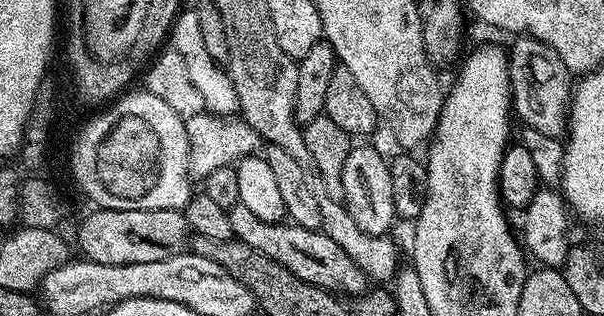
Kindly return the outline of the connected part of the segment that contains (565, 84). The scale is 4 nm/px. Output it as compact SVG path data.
M518 36L513 46L507 49L509 83L512 93L512 112L516 114L521 125L529 125L543 135L560 138L566 132L569 120L569 103L571 100L571 74L564 63L557 58L555 51L551 51L543 43L533 37Z

